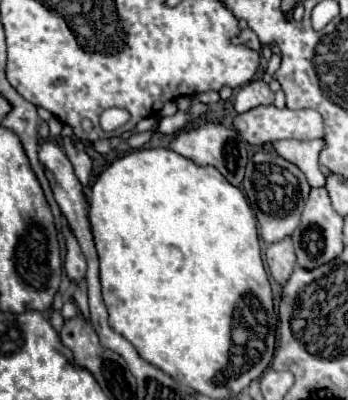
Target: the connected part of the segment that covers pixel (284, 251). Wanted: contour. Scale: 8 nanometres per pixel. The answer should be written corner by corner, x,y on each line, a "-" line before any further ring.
285,237
283,241
269,245
265,251
265,261
269,265
271,277
283,285
291,277
295,267
295,251
291,239

